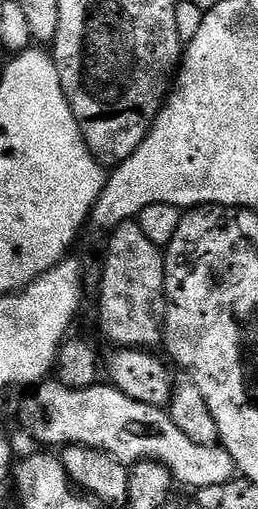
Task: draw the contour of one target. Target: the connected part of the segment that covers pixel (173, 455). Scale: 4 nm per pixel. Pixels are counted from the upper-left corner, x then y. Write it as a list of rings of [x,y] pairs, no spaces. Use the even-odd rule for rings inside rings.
[[[50,378],[37,385],[30,394],[22,404],[22,424],[27,434],[38,443],[35,445],[83,444],[106,452],[127,466],[142,460],[155,460],[168,466],[179,485],[187,484],[190,488],[221,490],[235,479],[236,465],[226,448],[192,442],[192,438],[176,426],[169,411],[136,402],[136,398],[128,398],[128,394],[109,383],[99,382],[91,388],[70,388]]]

